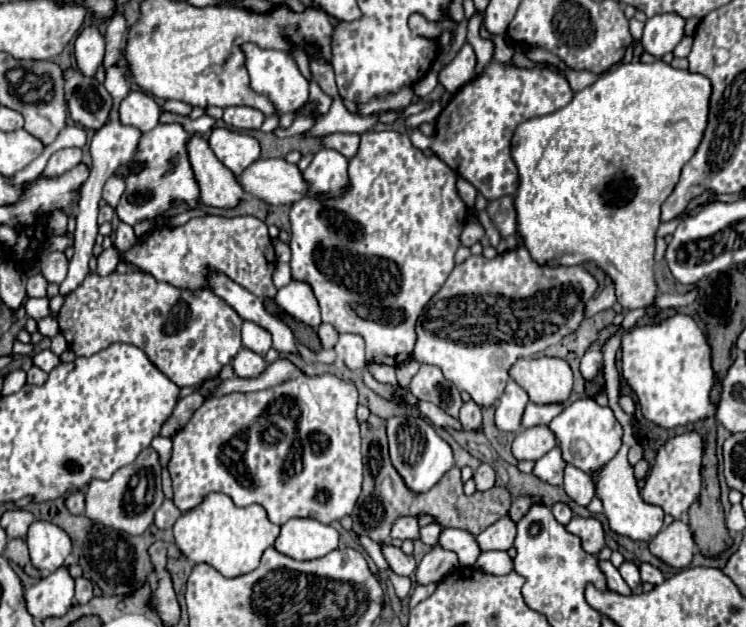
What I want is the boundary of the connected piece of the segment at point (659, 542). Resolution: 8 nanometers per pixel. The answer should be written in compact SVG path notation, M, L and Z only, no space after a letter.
M681 518L673 520L653 540L649 540L649 550L669 566L689 566L695 552L695 540L689 530L689 524Z

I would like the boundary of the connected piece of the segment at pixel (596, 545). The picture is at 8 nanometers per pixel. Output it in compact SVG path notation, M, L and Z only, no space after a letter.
M573 516L573 520L565 526L571 534L579 536L583 542L583 548L591 554L599 554L601 548L605 548L605 530L603 524L597 518L581 518Z

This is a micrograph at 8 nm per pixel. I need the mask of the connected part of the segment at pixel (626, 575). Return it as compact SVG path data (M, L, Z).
M623 562L621 568L619 568L623 580L631 586L631 588L637 588L641 586L641 574L639 574L639 568L633 564L633 562Z

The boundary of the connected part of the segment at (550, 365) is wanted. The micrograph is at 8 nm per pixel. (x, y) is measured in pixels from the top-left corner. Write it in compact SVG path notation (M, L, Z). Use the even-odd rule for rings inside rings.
M541 356L541 358L519 358L509 376L521 384L529 400L535 404L567 402L573 386L573 374L563 358Z

